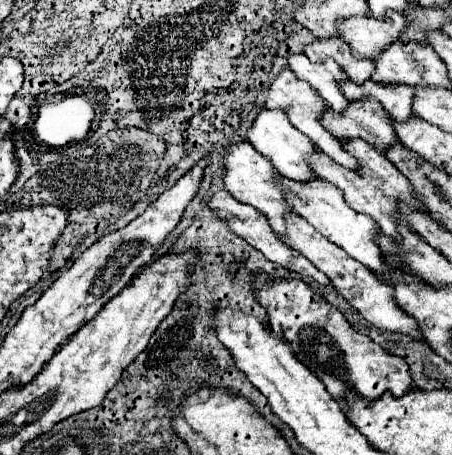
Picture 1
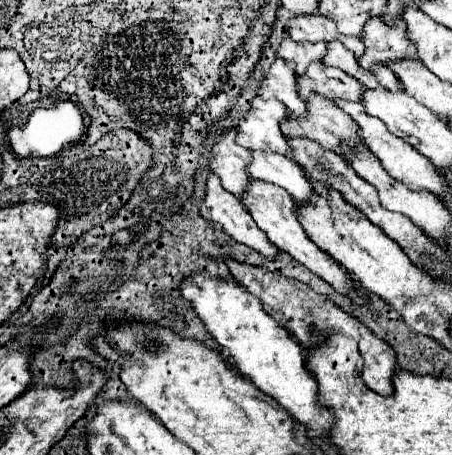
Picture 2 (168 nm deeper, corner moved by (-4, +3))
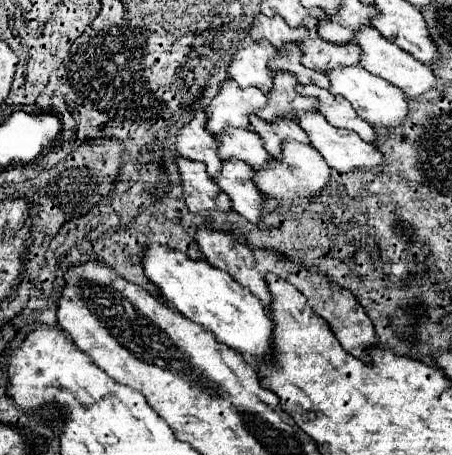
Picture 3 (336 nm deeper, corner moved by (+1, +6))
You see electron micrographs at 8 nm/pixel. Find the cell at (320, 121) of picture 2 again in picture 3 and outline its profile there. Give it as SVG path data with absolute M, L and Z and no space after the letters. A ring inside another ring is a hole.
M276 72L274 90L268 92L268 106L258 112L262 120L296 118L298 112L318 112L318 100L296 92L296 78Z

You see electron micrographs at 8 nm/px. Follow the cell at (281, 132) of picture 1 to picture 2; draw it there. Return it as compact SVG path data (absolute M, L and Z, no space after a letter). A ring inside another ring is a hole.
M255 97L251 109L237 123L235 141L245 149L271 149L285 157L293 157L281 129L279 121L287 117L287 107L279 99Z

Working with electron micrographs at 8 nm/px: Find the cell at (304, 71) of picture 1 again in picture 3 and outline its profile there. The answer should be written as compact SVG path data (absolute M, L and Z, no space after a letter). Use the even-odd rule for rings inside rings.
M260 14L260 16L254 20L252 28L250 28L250 36L252 36L252 38L264 38L264 40L268 40L272 46L276 46L278 50L286 50L286 44L290 44L290 42L294 42L294 44L302 42L302 38L304 38L306 34L308 34L308 30L306 30L304 26L300 26L300 28L290 28L290 26L284 22L282 16L272 16L272 18L268 18L268 16L264 16L264 14Z

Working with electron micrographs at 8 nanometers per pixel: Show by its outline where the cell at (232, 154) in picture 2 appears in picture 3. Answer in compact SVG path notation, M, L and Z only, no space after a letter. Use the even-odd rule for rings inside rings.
M196 112L194 118L178 132L176 150L182 158L204 162L210 178L216 178L222 170L222 160L218 158L218 140L206 130L204 112Z

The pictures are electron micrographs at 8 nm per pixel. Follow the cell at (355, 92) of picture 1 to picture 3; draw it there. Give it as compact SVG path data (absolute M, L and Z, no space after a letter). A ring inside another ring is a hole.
M306 18L304 24L310 32L310 36L302 42L302 64L312 70L334 70L338 66L358 66L358 58L362 58L362 50L358 50L358 44L354 46L338 46L330 44L320 38L318 34L318 22L316 18Z

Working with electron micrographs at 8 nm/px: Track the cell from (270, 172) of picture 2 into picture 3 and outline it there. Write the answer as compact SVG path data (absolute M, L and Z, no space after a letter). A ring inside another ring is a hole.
M228 128L224 134L216 136L216 140L220 142L218 150L220 150L222 160L238 158L238 160L250 164L252 168L262 168L262 166L272 164L272 156L262 146L262 140L258 138L258 134L254 134L250 130Z

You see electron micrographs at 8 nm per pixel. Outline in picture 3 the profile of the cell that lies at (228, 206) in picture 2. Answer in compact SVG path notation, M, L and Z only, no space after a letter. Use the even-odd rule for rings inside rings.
M178 158L180 178L184 186L184 200L190 212L200 214L204 210L230 212L230 196L216 186L216 182L206 174L206 166L202 162L192 162L186 158Z

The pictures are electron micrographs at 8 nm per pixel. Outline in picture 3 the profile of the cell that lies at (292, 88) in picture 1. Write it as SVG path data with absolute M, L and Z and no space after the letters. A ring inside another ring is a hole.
M248 36L242 40L242 46L232 58L228 72L242 88L256 86L262 92L270 92L274 88L274 72L270 70L268 62L274 58L274 54L278 54L278 50L270 42L252 40Z

